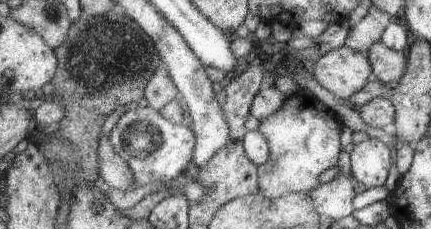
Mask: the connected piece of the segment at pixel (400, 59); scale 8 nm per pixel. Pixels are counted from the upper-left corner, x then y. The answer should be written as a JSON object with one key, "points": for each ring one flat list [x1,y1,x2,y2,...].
{"points":[[382,41,373,44,367,52,373,64,374,74,385,83,397,85,405,76,409,66,409,58,403,51,392,50]]}

